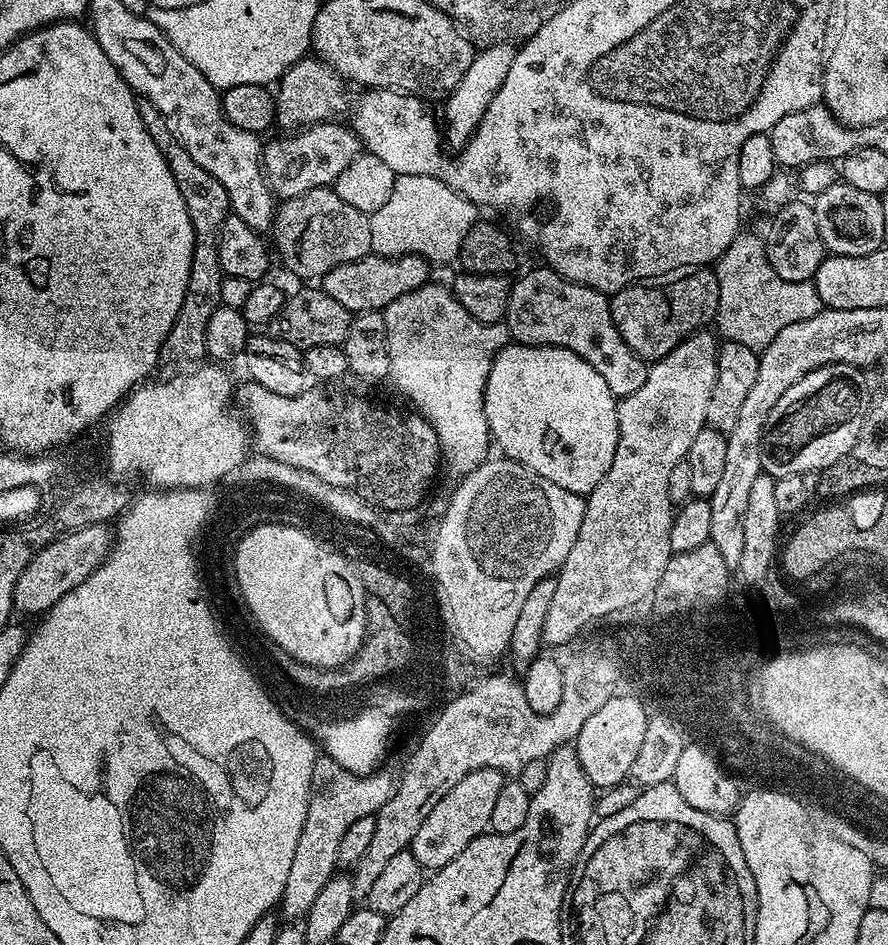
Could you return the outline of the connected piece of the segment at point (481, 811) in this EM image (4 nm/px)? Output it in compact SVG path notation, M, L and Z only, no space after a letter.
M483 768L466 774L466 778L462 778L462 782L458 782L458 786L454 786L454 790L450 790L450 794L446 794L446 798L442 798L434 810L430 810L430 814L426 814L426 822L422 822L418 834L414 834L410 851L414 858L418 858L420 865L426 870L446 866L446 862L454 862L454 858L458 858L458 854L462 854L462 850L474 842L474 838L485 835L489 831L494 802L505 782L505 773L499 768Z

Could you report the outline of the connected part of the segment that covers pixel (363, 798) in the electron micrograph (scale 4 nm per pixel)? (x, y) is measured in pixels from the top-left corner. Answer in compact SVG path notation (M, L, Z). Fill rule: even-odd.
M317 755L312 771L312 785L306 806L306 822L302 822L302 834L298 834L298 847L290 861L290 875L286 877L284 893L278 905L278 912L285 921L296 922L305 916L314 903L314 897L322 886L337 871L338 842L342 842L350 825L358 818L375 816L376 812L392 797L394 776L383 770L375 770L368 776L359 776L344 769L331 757Z

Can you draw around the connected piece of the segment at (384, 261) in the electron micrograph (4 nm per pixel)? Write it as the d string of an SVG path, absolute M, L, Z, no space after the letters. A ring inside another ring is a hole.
M372 252L354 263L343 263L342 266L336 266L328 271L321 277L320 288L333 298L334 302L341 303L353 314L383 311L386 305L402 294L427 283L428 269L430 269L429 263L419 256L408 255L396 259Z

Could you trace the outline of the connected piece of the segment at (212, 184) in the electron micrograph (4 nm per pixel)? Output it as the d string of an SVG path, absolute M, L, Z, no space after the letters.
M143 98L137 99L138 114L142 114L142 122L146 130L150 130L150 138L154 138L154 146L162 150L166 162L170 166L170 174L174 174L174 182L178 182L178 191L182 194L182 202L186 202L186 210L190 214L190 222L194 230L194 250L192 251L192 265L190 266L190 278L186 286L186 298L182 310L178 310L178 318L174 318L174 326L164 343L164 352L172 360L192 360L188 362L200 362L208 356L206 350L206 326L214 310L220 308L222 298L222 282L225 275L222 266L218 262L218 234L222 222L230 215L230 205L226 186L214 178L186 151L186 146L178 142L178 138L168 127L164 114L154 106L154 102Z

